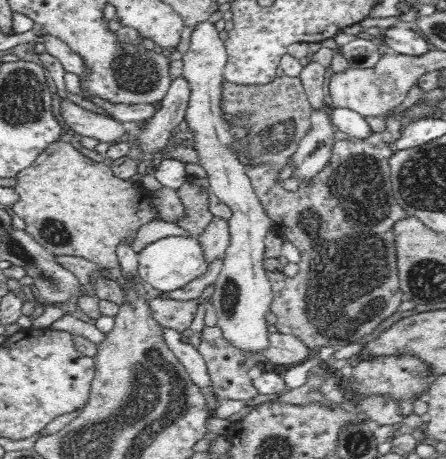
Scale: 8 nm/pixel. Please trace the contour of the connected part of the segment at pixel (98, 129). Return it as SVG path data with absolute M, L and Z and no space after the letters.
M68 98L60 100L60 115L64 125L73 129L79 137L94 137L100 142L125 137L126 131L121 121L86 110Z

